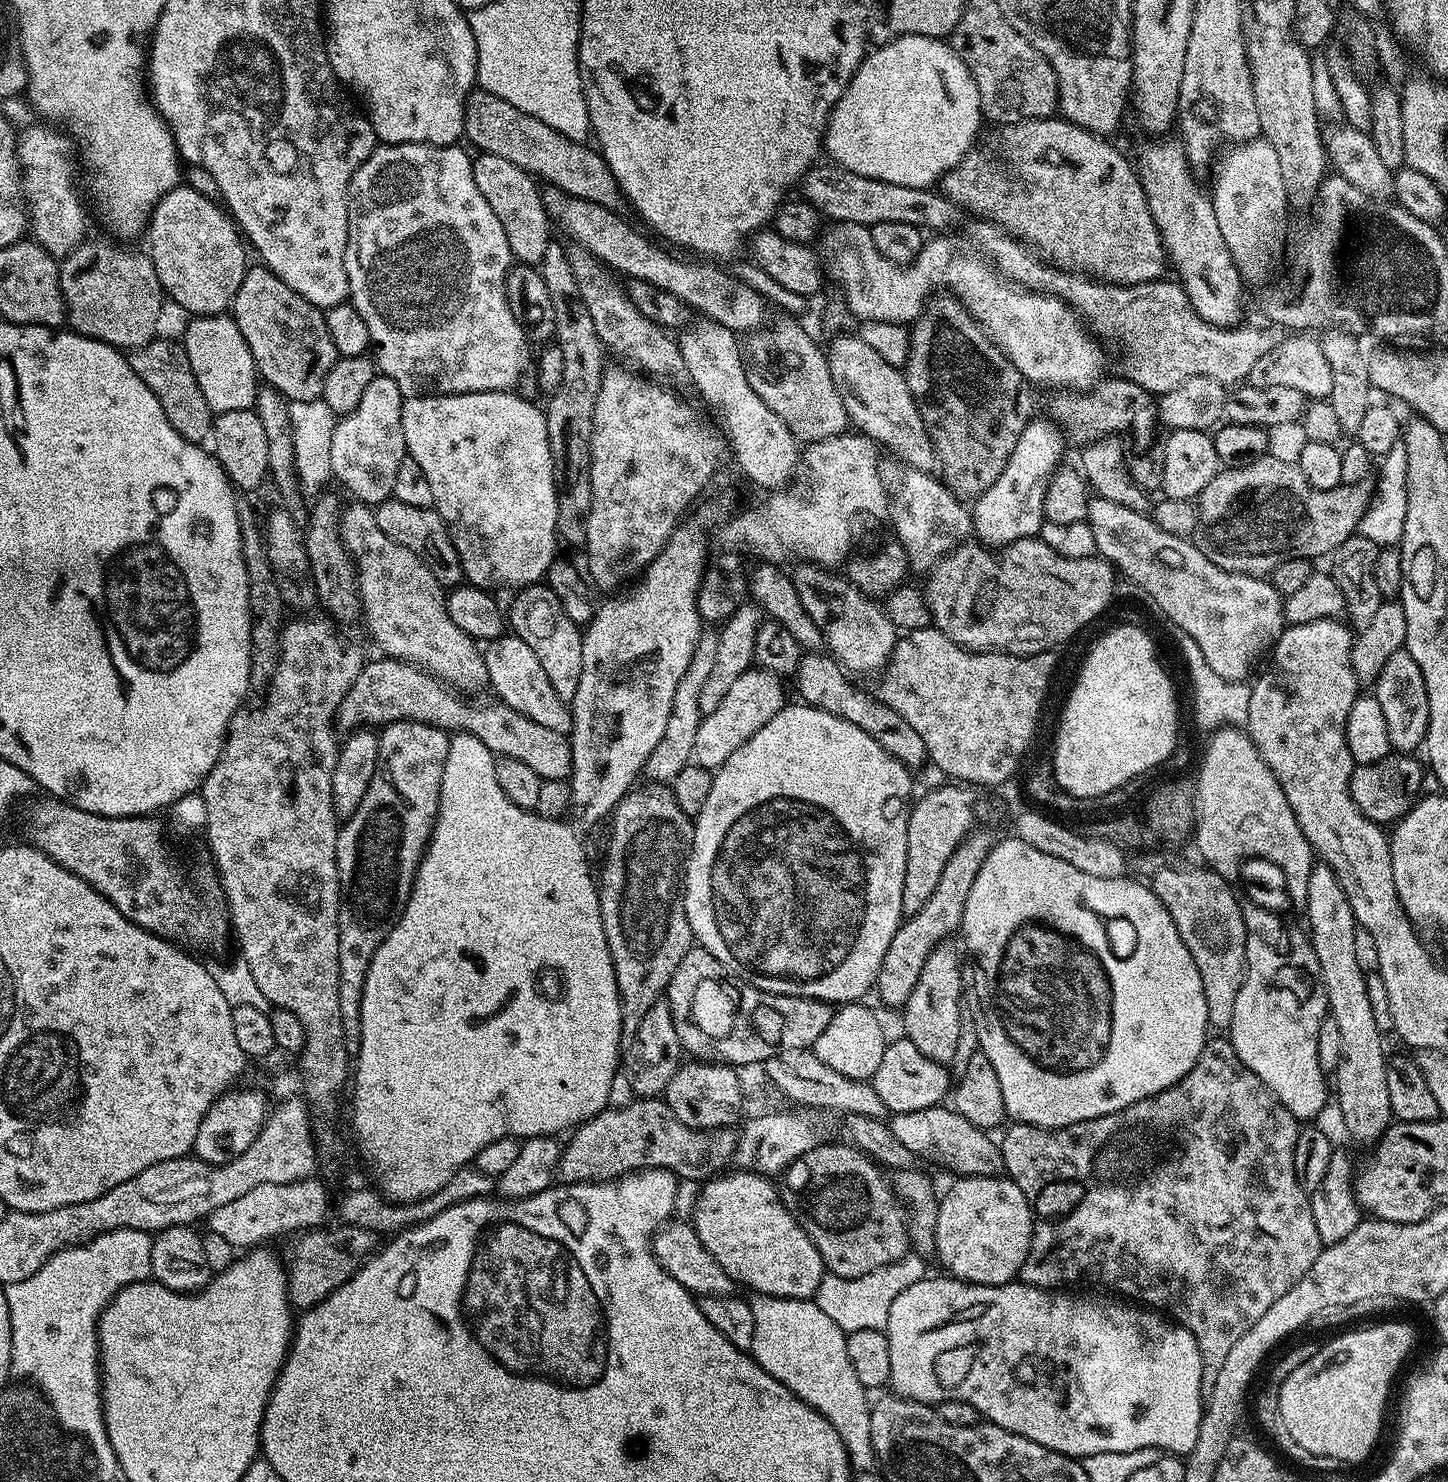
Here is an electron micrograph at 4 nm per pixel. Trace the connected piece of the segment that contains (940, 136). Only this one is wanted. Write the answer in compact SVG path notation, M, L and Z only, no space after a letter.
M897 36L865 55L828 115L822 148L833 165L862 174L862 178L928 190L971 150L981 131L980 124L978 86L962 58L953 52L951 43L934 36Z

